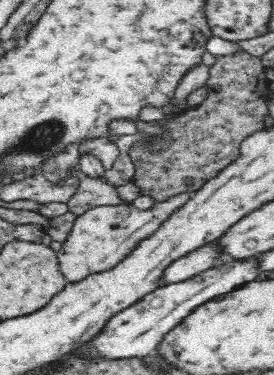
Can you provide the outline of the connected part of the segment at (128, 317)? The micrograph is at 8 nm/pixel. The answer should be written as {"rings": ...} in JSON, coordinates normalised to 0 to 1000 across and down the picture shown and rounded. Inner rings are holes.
{"rings":[[[920,688],[905,693],[832,693],[803,712],[766,715],[723,728],[701,741],[613,755],[562,779],[526,789],[511,805],[482,811],[474,821],[431,832],[394,853],[394,864],[365,880],[365,891],[336,907],[336,915],[274,933],[303,955],[533,955],[544,939],[577,928],[584,909],[617,880],[628,880],[657,856],[686,843],[730,811],[785,797],[788,789],[861,773],[887,757],[931,749],[938,725],[938,696]]]}

